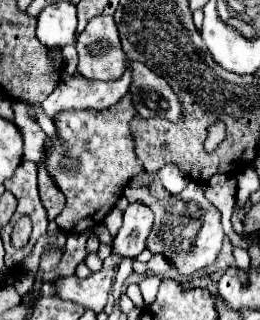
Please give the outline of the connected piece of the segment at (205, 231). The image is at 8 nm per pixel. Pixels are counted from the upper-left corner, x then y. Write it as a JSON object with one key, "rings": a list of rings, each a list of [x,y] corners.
{"rings":[[[190,182],[186,186],[186,190],[182,190],[180,194],[176,194],[168,200],[156,200],[148,194],[148,190],[144,190],[140,196],[142,196],[142,202],[146,202],[150,206],[150,210],[154,212],[154,218],[156,218],[152,234],[148,236],[148,250],[152,254],[158,254],[158,252],[164,254],[184,276],[188,276],[200,268],[206,268],[216,260],[222,240],[224,240],[220,212],[204,196],[200,184]]]}

